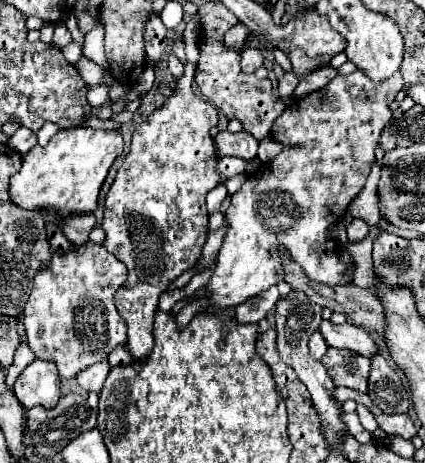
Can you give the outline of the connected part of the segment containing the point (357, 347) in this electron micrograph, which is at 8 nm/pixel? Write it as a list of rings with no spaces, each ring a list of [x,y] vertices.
[[[321,321],[319,331],[323,333],[323,339],[329,347],[335,349],[349,349],[353,353],[371,357],[371,353],[377,353],[377,343],[371,339],[371,335],[365,329],[359,329],[357,325],[343,323],[335,325],[331,321]]]

